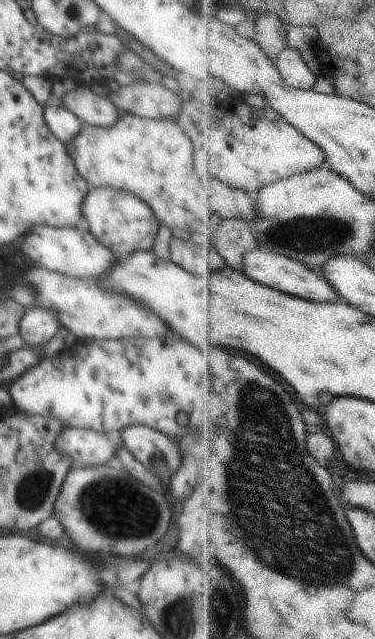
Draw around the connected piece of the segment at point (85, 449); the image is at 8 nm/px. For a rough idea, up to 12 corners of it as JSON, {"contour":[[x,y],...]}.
{"contour":[[64,427],[55,449],[71,468],[105,465],[117,435]]}

